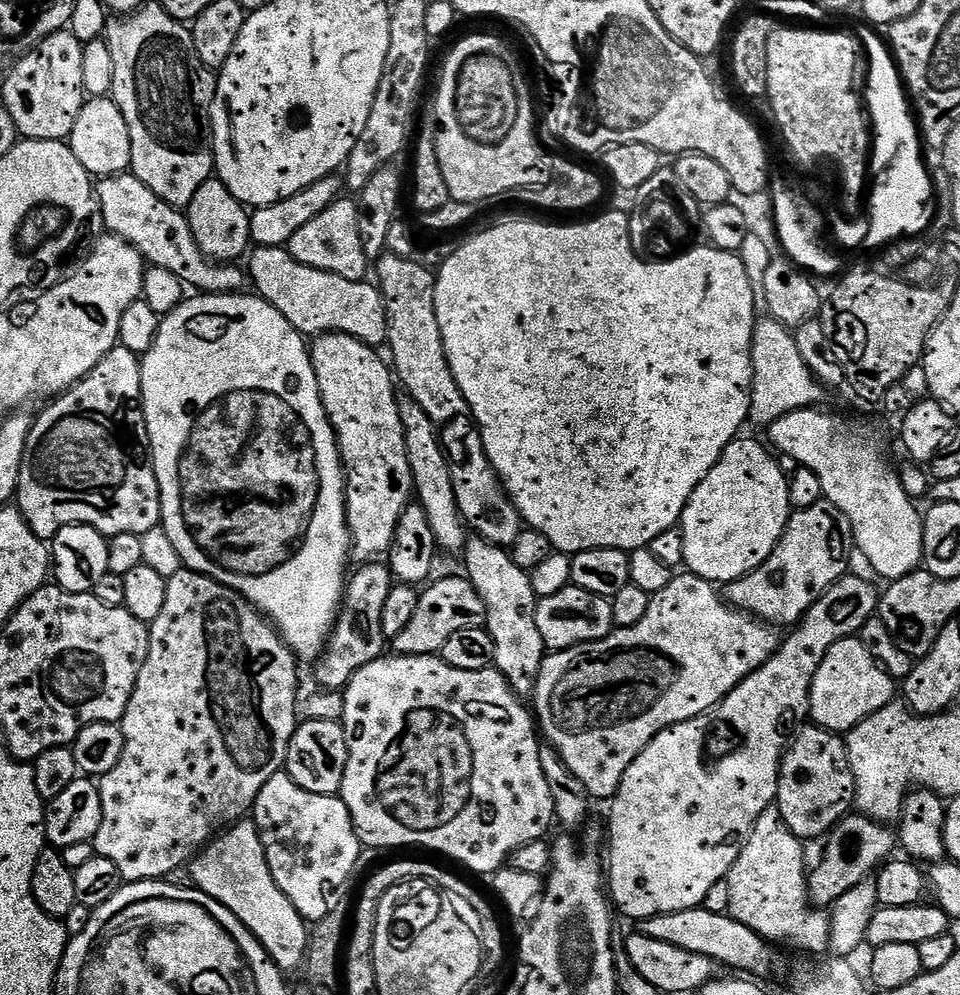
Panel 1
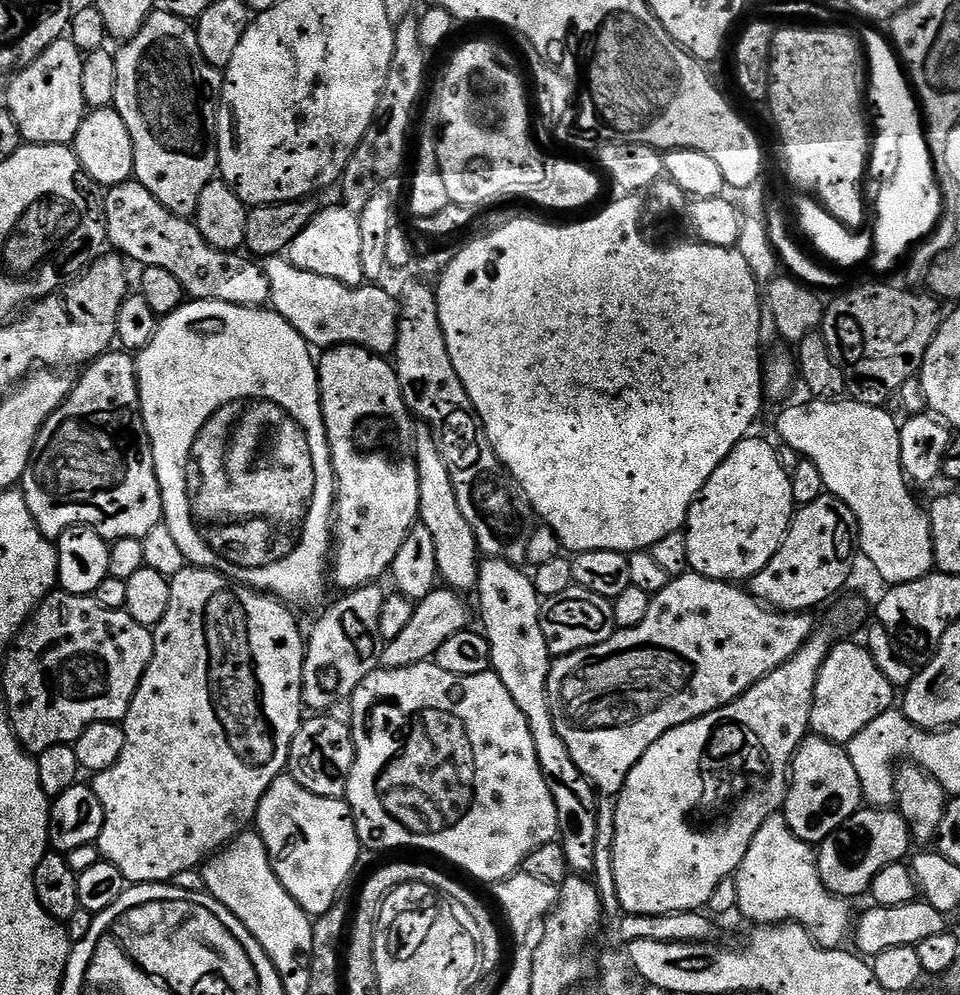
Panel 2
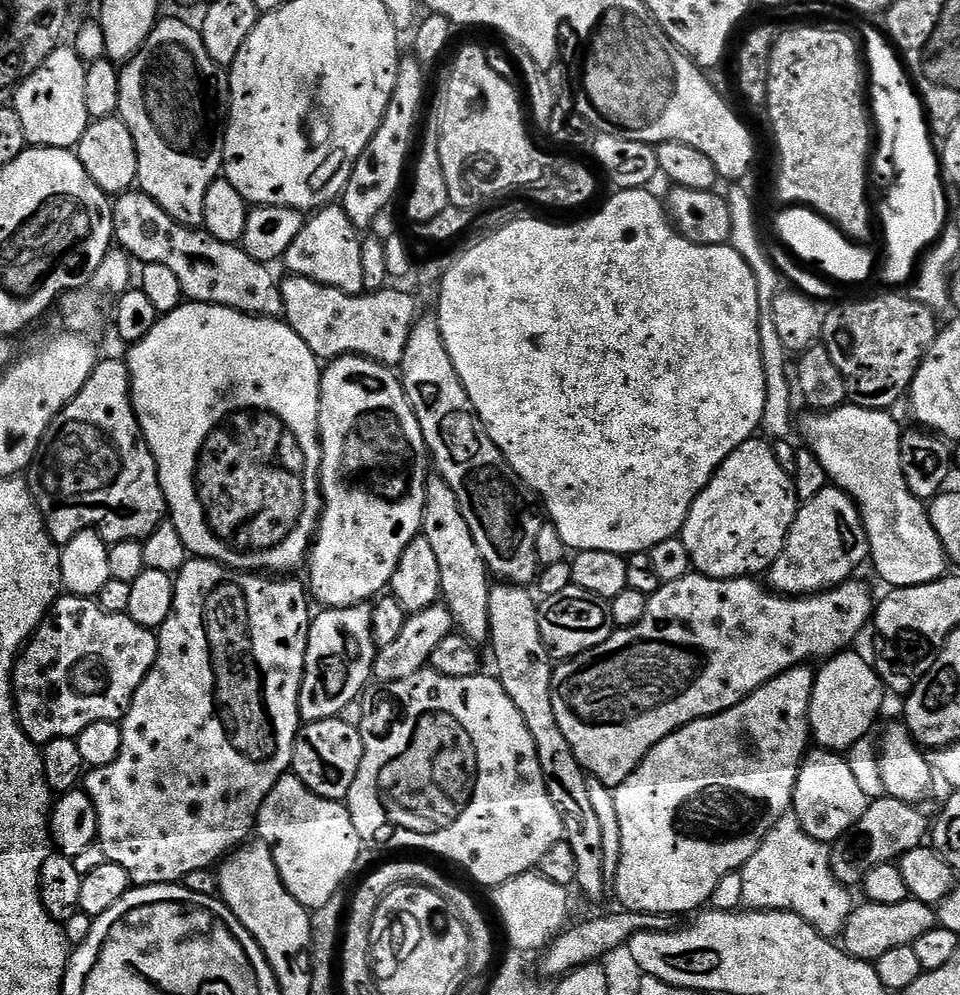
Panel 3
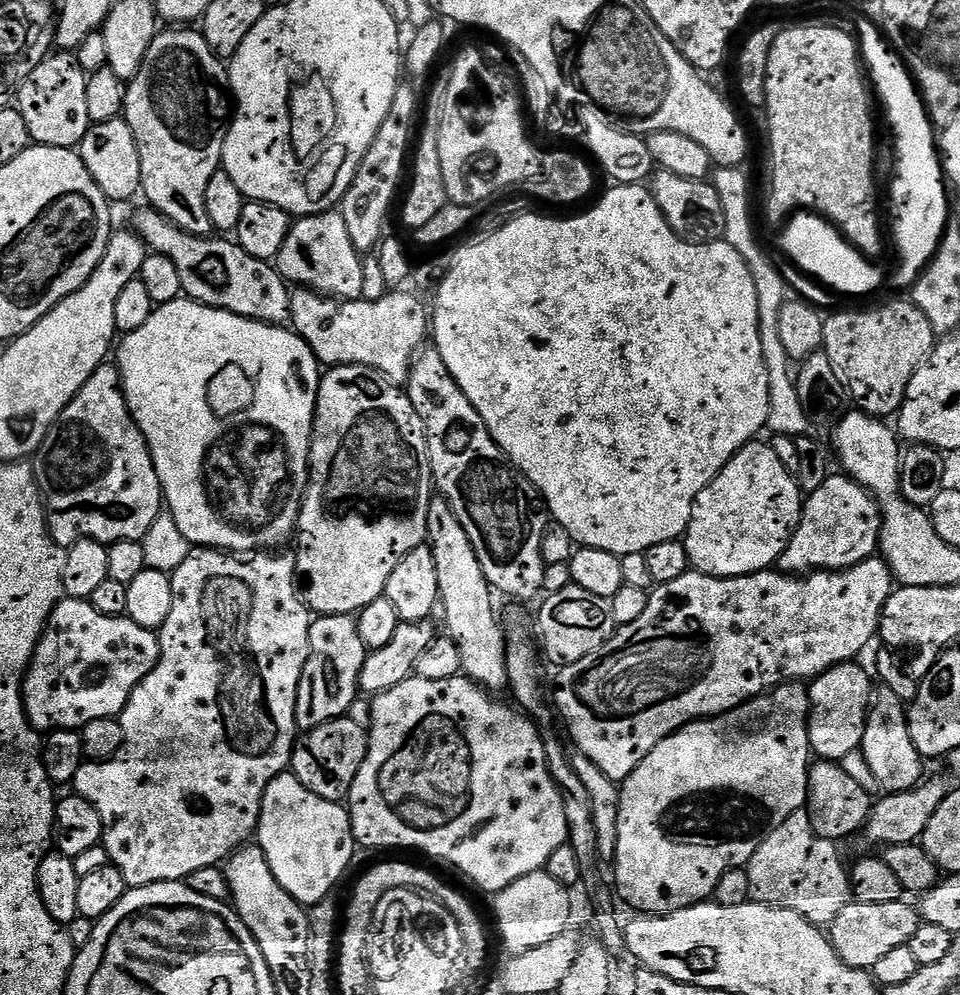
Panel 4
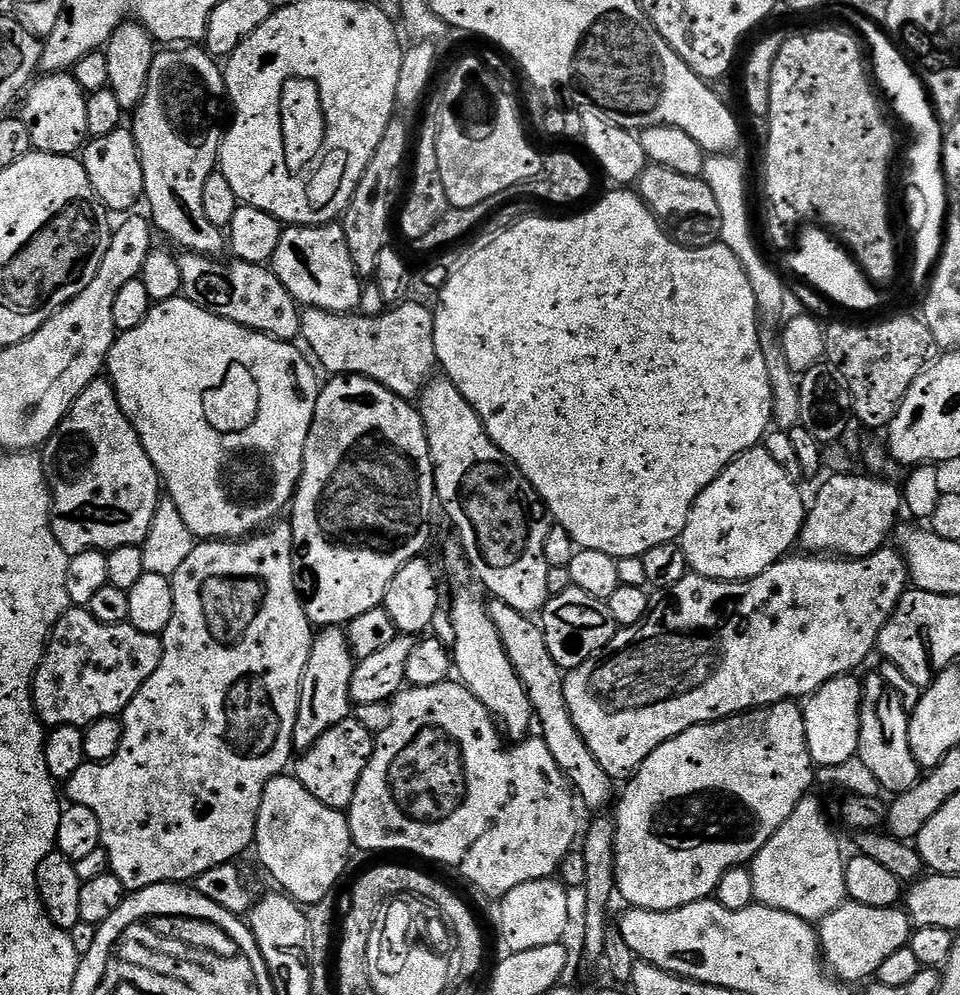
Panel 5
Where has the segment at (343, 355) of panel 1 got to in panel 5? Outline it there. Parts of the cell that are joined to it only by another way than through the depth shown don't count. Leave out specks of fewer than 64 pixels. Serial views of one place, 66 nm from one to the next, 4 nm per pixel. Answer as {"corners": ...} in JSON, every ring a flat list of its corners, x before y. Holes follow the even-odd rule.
{"corners":[[332,376,321,387,320,397,314,410,314,418,310,426,310,434,306,438,306,450,302,462,302,474,296,487,296,495,290,505,290,523,292,526,292,547,294,549,294,582,304,601,304,612,308,621,320,628,347,626,358,614,366,614,366,610,374,610,384,603,384,592,394,582,394,574,406,566,406,562,417,559,420,552,428,544,432,536,432,503,437,503,436,479,432,469,432,455,428,439,424,433,424,423,419,411,409,401,396,396,386,386,374,382,365,376]]}

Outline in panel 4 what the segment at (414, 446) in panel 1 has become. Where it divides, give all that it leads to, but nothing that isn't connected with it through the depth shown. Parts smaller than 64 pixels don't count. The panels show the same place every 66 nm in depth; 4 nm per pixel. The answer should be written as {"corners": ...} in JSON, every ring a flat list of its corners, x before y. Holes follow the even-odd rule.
{"corners":[[434,498,430,502,428,513,426,514,426,530,428,531,426,543,434,554,434,567,438,570,439,607,442,612,444,608,444,624,448,627,446,635,449,640,453,640,458,646,458,654,462,658,463,675,489,693,500,694,496,692,502,690,504,692,508,688,506,668,507,644,502,620,496,617,496,612,492,609,494,589,488,583,486,574,482,574,482,566,478,562,478,554,474,554,474,546,470,546,470,537,466,534,466,530,462,530,462,522,458,522,458,518,447,500]]}

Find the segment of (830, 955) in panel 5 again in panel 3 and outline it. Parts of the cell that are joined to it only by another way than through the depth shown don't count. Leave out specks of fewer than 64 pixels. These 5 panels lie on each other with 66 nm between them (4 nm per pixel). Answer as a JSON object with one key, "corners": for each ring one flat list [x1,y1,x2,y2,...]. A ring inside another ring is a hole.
{"corners":[[911,898,897,904,869,904,867,902,853,907,852,913,842,933,842,947,848,955,875,962,886,954,886,950,894,950,898,946,912,945,915,940,922,938,926,930,937,927,936,908,924,904,921,900]]}

